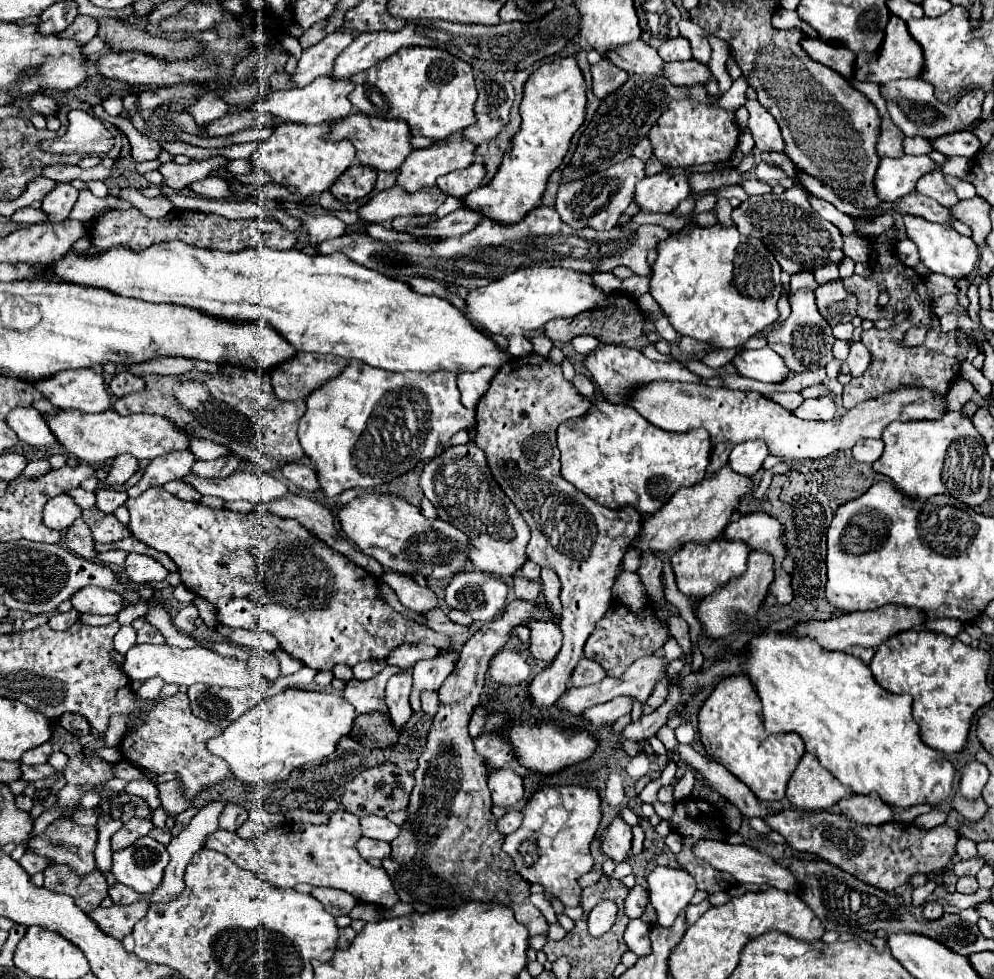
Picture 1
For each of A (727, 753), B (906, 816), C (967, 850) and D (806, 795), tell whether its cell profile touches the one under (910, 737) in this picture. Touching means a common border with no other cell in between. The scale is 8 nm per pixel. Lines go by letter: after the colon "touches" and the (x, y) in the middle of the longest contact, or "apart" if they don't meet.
A: touches (762, 717)
B: touches (920, 804)
C: apart
D: touches (830, 771)

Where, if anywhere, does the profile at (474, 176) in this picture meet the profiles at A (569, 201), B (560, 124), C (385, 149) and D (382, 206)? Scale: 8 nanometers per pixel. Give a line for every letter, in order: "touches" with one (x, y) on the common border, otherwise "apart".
A: apart
B: touches (471, 192)
C: apart
D: touches (440, 190)

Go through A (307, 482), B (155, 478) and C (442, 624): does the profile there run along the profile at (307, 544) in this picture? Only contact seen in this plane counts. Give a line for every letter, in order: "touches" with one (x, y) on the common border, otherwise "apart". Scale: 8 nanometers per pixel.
A: apart
B: touches (145, 490)
C: touches (439, 632)

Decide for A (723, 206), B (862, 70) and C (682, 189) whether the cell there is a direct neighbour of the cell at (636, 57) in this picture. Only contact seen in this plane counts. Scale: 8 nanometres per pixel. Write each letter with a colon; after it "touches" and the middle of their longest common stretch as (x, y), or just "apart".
A: apart
B: apart
C: apart

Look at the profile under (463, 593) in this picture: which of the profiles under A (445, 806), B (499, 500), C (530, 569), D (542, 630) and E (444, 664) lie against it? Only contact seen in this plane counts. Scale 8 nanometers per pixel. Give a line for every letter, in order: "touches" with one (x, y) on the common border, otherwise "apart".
A: touches (495, 618)
B: touches (490, 573)
C: apart
D: apart
E: apart

